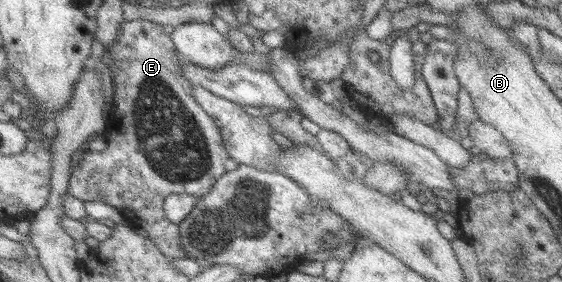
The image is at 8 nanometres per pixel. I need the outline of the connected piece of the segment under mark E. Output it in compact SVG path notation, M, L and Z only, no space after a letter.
M146 19L123 20L119 25L115 41L104 53L111 58L113 66L113 103L111 117L117 125L104 125L101 134L105 137L105 148L98 152L83 149L74 159L70 169L67 194L79 201L104 201L117 209L122 217L129 211L139 219L139 227L147 233L147 239L166 257L183 258L180 250L178 225L169 221L163 213L162 201L171 193L185 193L201 197L209 192L213 183L229 165L218 127L191 97L191 88L181 76L181 65L173 43L162 31L162 26Z

